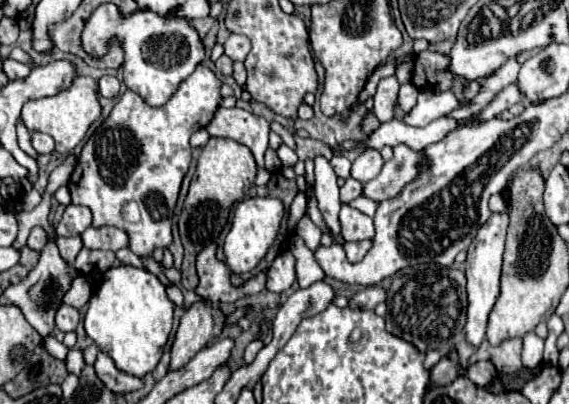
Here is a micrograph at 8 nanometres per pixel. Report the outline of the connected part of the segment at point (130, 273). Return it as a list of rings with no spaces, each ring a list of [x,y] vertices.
[[[117,266],[105,272],[105,280],[91,296],[85,314],[85,332],[101,352],[111,356],[115,366],[131,376],[145,376],[161,360],[163,346],[171,334],[175,304],[167,298],[165,286],[155,274],[135,266]]]

